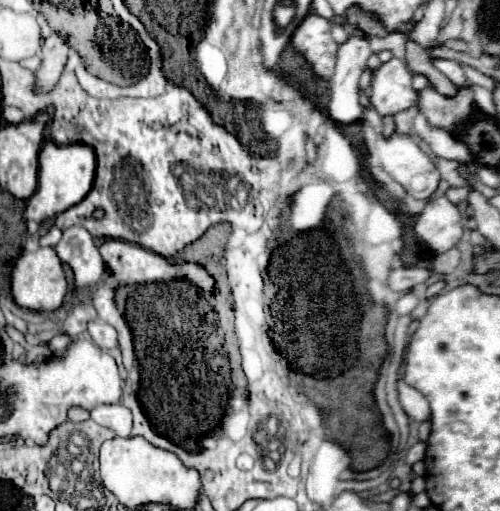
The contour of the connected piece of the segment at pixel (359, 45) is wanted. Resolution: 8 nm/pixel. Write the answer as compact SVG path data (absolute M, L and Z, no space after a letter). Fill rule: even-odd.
M340 16L338 22L348 28L348 38L338 46L336 52L336 68L334 68L334 76L328 82L330 88L330 104L328 104L328 114L334 122L338 124L364 124L364 108L360 104L360 76L362 72L368 68L368 58L372 54L370 50L370 42L368 42L368 34L362 28L354 28L348 24L348 18Z

